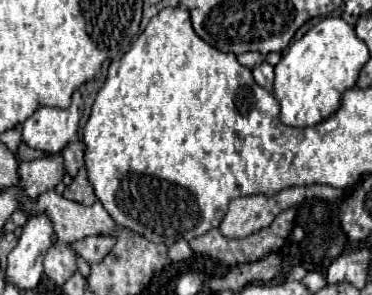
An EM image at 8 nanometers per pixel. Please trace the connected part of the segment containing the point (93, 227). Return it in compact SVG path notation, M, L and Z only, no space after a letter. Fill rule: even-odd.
M45 191L45 193L41 193L41 197L37 197L37 201L23 199L21 207L25 211L29 211L31 215L39 213L39 211L45 211L53 221L55 237L61 243L73 243L73 241L79 241L79 239L91 237L91 235L111 235L111 237L115 237L119 233L119 227L115 225L115 221L111 219L111 215L103 209L103 205L99 201L95 201L93 205L87 207L87 205L81 205L81 203L69 201L69 199L61 197L61 195L57 195L55 191Z

